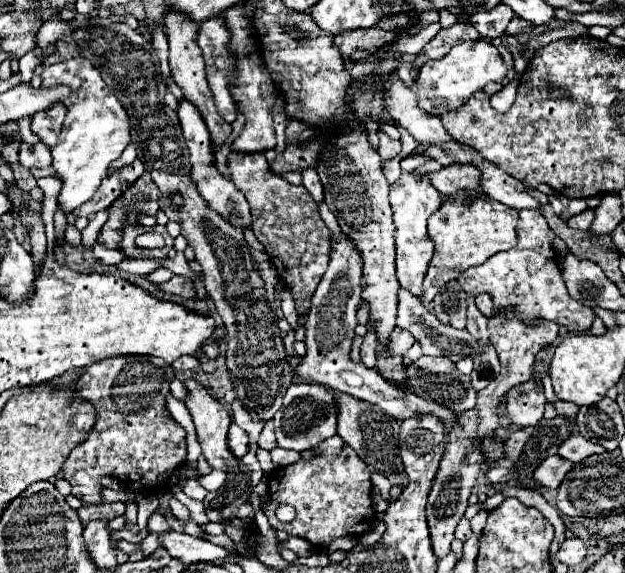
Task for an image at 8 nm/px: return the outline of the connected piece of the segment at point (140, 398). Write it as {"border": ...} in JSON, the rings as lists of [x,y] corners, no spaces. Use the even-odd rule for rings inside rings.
{"border":[[[128,355],[126,359],[106,359],[106,363],[94,363],[94,367],[88,367],[84,375],[78,379],[74,397],[90,401],[94,405],[96,425],[90,433],[90,439],[86,439],[86,443],[82,443],[68,455],[62,473],[64,479],[72,485],[72,495],[80,499],[84,505],[104,503],[104,499],[100,497],[104,489],[104,485],[100,483],[102,477],[112,477],[128,487],[148,487],[148,491],[138,493],[158,493],[170,487],[170,475],[186,461],[186,433],[174,419],[166,415],[166,395],[170,391],[170,381],[174,373],[176,371],[168,363],[164,363],[164,359],[150,355]]]}

